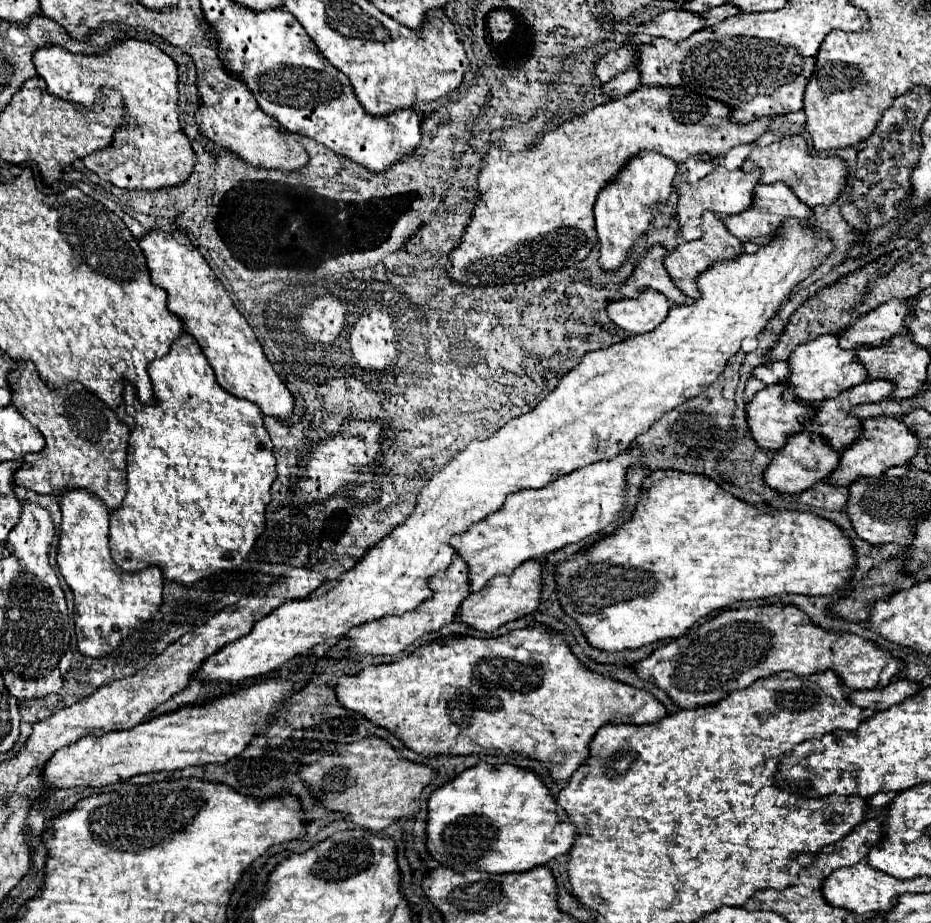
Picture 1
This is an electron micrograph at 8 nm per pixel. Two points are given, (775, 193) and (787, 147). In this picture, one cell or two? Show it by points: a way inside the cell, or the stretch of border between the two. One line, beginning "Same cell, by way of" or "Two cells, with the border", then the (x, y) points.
Two cells, with the border (759, 183), (770, 185), (774, 184), (774, 182), (783, 182), (792, 189), (792, 192), (800, 199), (800, 202), (813, 209)

